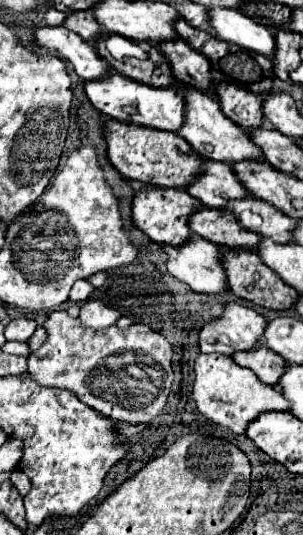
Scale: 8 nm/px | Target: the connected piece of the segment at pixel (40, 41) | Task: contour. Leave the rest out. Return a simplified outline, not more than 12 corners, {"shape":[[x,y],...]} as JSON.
{"shape":[[36,27],[36,47],[72,63],[86,81],[104,77],[110,65],[94,45],[66,27]]}

